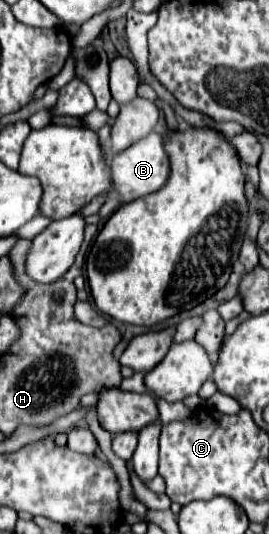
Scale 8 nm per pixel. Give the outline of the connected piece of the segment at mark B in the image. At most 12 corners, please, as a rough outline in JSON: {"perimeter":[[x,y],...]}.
{"perimeter":[[149,133],[111,161],[123,203],[159,191],[171,173],[165,137]]}

